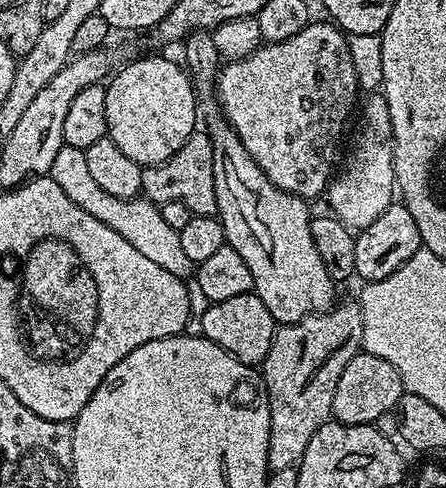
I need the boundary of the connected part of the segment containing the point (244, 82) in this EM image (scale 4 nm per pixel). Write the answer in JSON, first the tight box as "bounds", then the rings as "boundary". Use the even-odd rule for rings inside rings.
{"bounds":[215,21,359,201],"boundary":[[[311,21],[300,33],[295,33],[295,37],[287,37],[287,41],[265,43],[247,57],[226,62],[220,68],[215,84],[219,110],[235,129],[239,141],[243,141],[243,149],[251,153],[259,169],[267,173],[275,186],[306,201],[326,194],[338,170],[341,138],[359,96],[355,61],[351,57],[346,32],[332,22],[324,22]]]}

